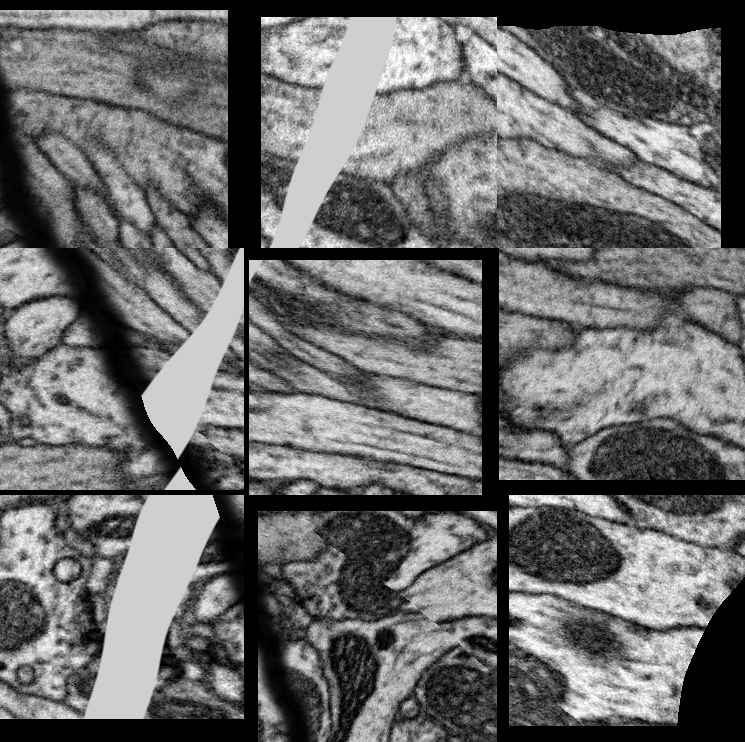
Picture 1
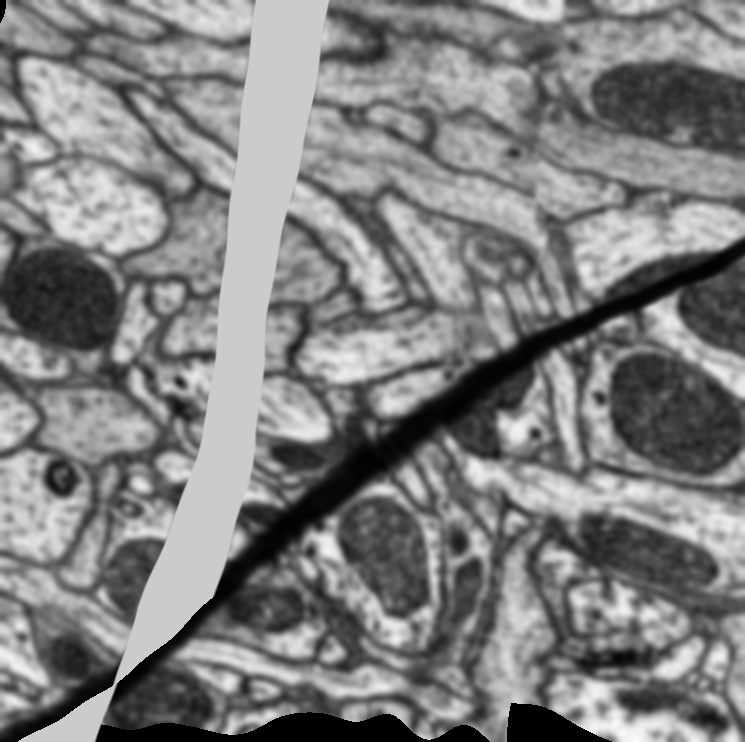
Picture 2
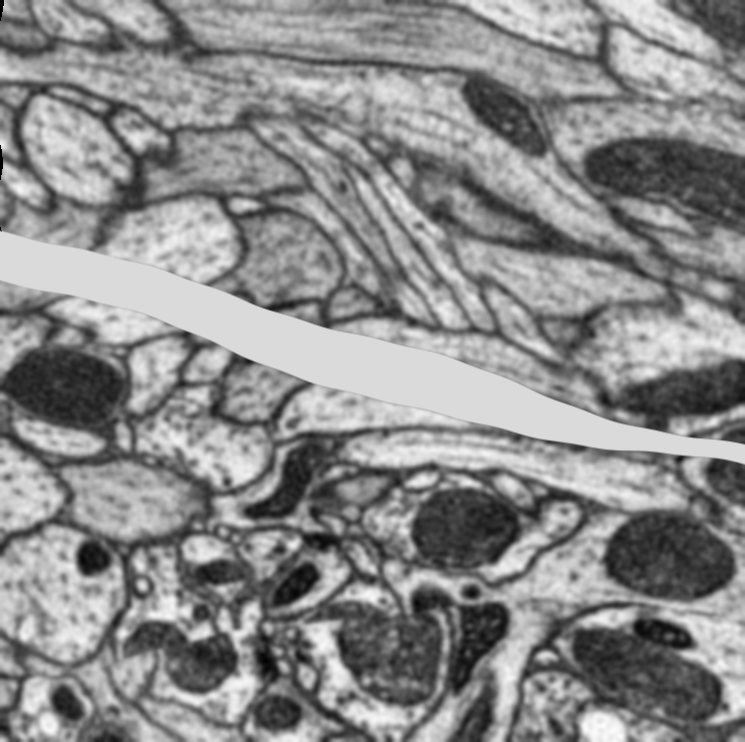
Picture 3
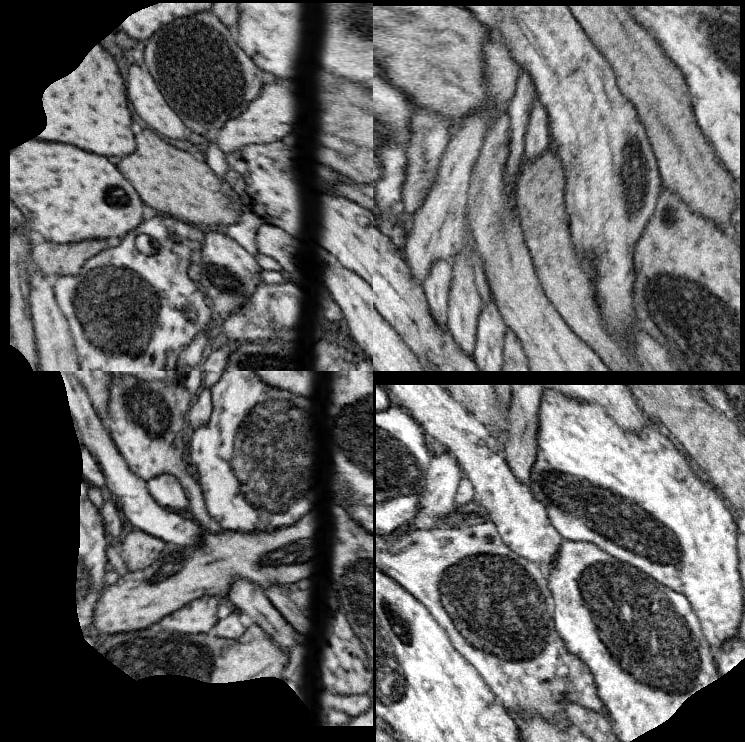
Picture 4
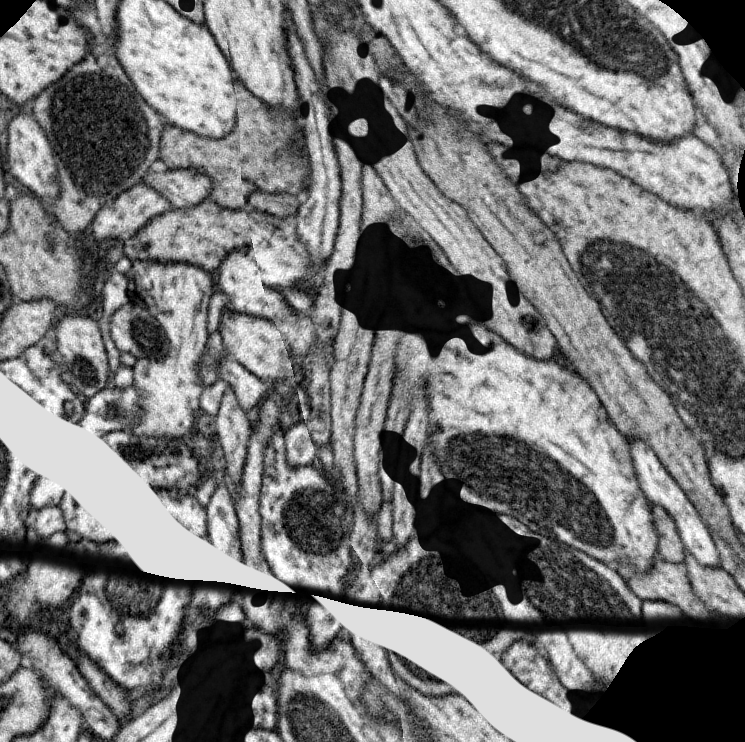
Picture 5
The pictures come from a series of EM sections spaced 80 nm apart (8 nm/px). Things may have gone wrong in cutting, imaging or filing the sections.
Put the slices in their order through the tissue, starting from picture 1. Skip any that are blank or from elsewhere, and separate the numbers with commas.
1, 3, 4, 2, 5

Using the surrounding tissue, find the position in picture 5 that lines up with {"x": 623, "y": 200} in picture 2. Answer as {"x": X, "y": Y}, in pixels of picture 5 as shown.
{"x": 550, "y": 368}

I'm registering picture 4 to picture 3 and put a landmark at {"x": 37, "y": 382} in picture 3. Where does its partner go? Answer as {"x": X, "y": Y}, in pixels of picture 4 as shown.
{"x": 182, "y": 53}

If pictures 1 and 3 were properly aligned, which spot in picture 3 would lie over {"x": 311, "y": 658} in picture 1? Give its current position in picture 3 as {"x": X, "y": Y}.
{"x": 389, "y": 597}

